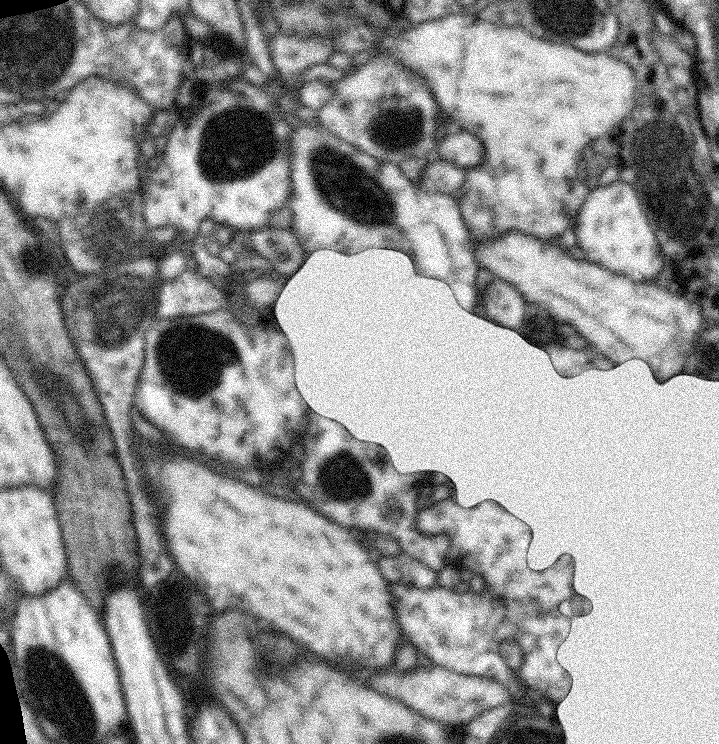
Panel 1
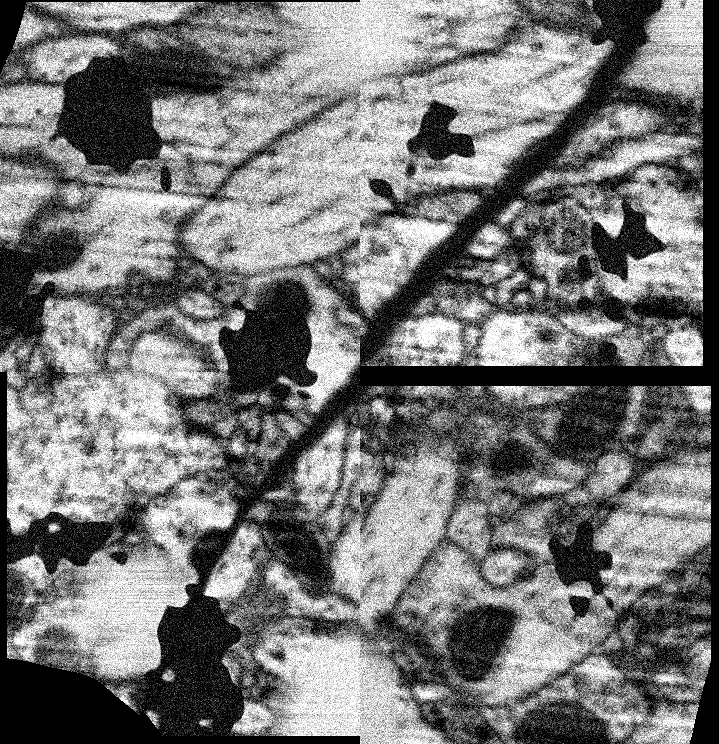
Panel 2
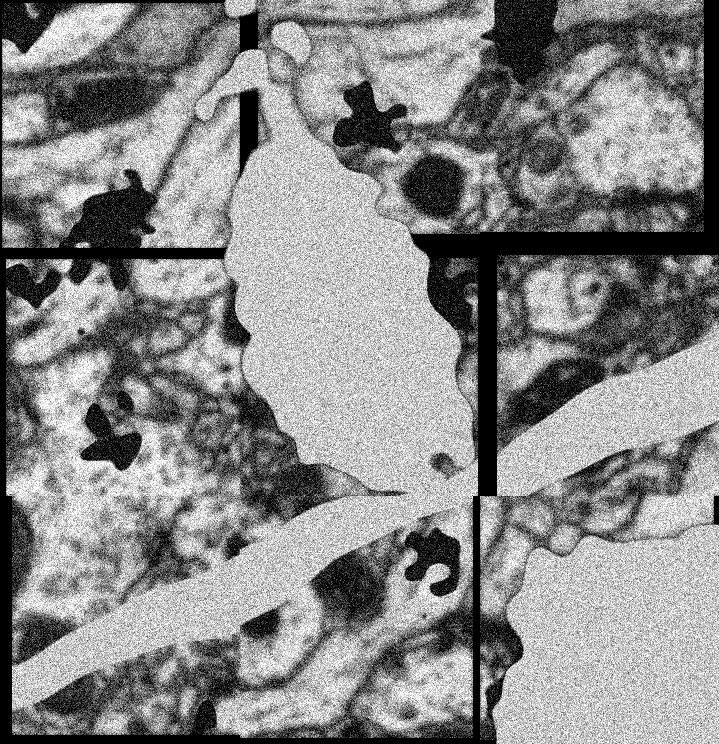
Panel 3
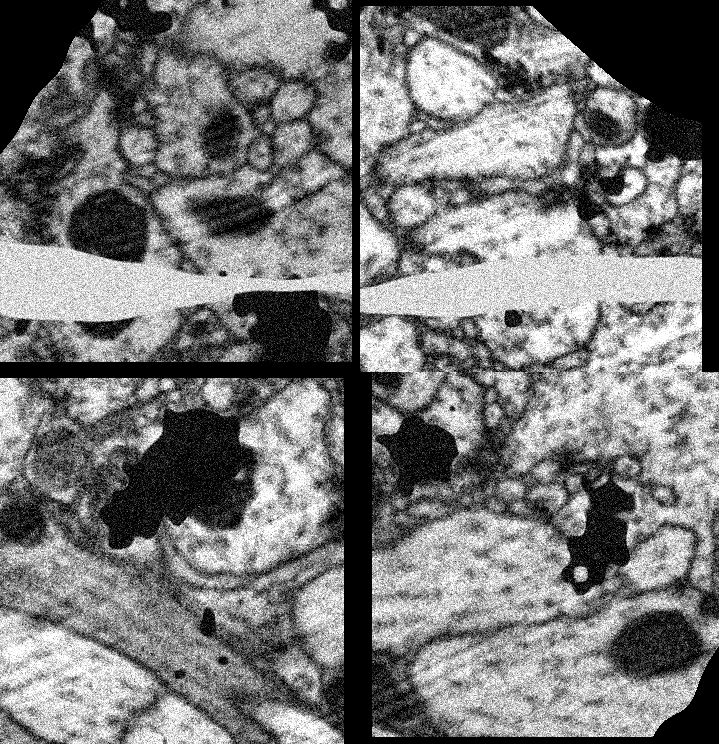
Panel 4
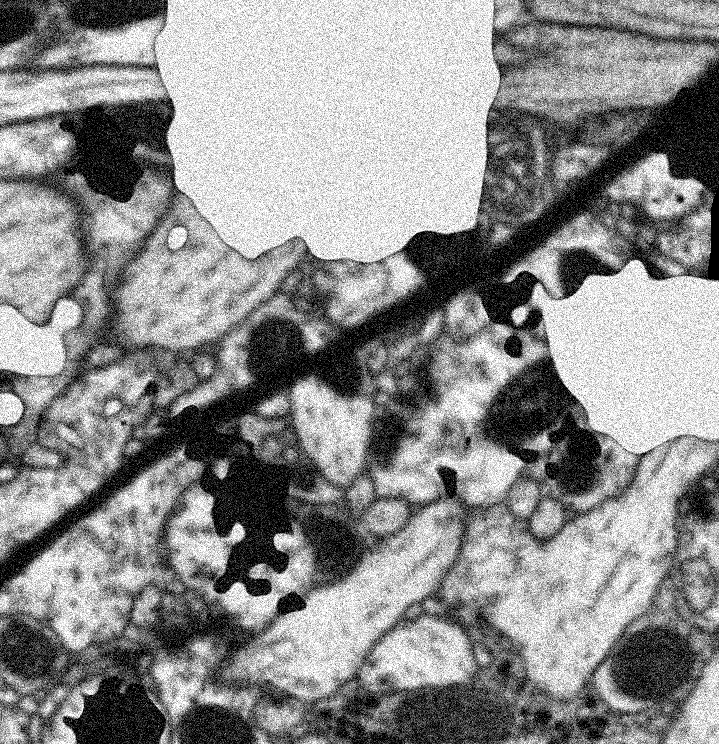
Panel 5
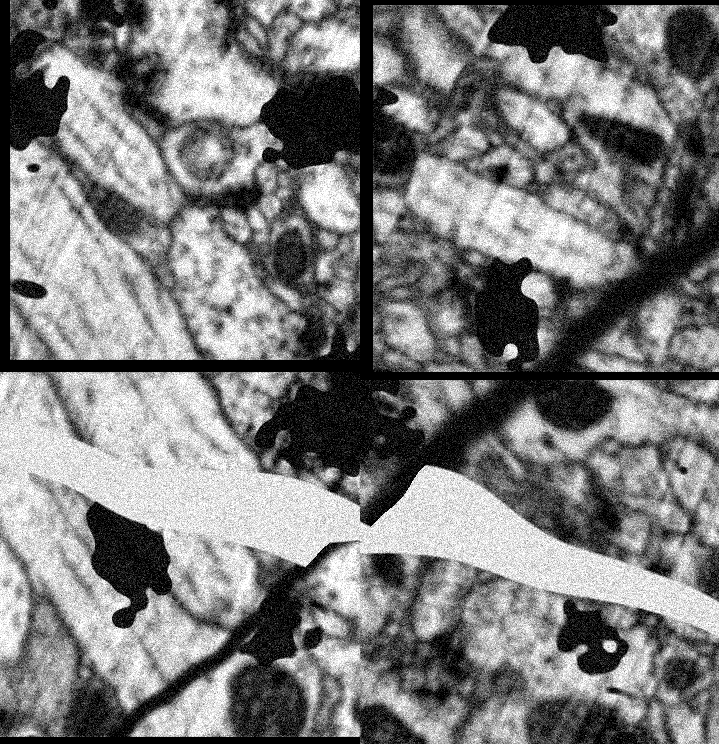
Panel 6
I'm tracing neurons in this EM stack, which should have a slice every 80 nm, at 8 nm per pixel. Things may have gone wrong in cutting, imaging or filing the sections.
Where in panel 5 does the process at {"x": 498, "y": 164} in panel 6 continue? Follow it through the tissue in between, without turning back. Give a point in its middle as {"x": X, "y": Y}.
{"x": 524, "y": 496}

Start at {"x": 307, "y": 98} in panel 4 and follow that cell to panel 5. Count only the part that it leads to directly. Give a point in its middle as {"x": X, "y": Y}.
{"x": 548, "y": 520}

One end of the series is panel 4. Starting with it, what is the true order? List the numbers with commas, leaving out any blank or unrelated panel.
4, 1, 5, 3, 2, 6

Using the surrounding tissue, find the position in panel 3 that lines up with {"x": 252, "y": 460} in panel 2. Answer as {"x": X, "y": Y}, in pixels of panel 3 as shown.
{"x": 244, "y": 473}

